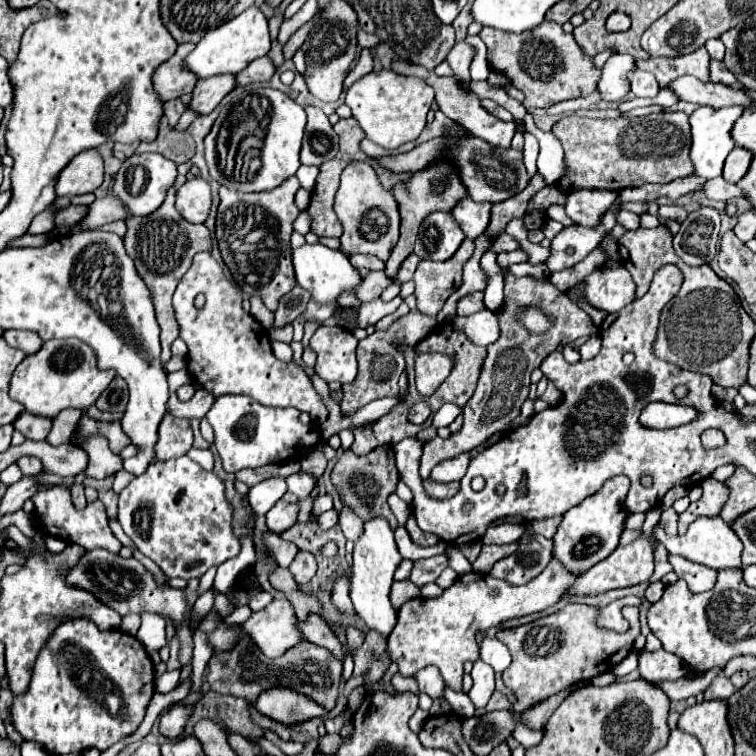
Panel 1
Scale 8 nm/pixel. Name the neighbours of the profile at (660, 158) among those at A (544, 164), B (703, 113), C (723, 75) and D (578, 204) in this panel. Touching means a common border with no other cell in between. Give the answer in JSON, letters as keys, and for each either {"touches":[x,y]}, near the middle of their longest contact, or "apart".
{"A":{"touches":[564,154]},"B":{"touches":[690,145]},"C":"apart","D":{"touches":[593,187]}}

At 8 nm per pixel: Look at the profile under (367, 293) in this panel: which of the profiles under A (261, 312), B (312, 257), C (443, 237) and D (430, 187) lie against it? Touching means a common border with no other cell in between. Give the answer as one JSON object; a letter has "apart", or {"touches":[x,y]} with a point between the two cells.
{"A":"apart","B":{"touches":[358,283]},"C":"apart","D":{"touches":[387,276]}}

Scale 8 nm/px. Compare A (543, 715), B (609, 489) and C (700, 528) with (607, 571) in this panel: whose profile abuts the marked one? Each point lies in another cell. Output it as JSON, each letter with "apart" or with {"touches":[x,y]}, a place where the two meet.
{"A":"apart","B":{"touches":[601,560]},"C":{"touches":[656,536]}}

